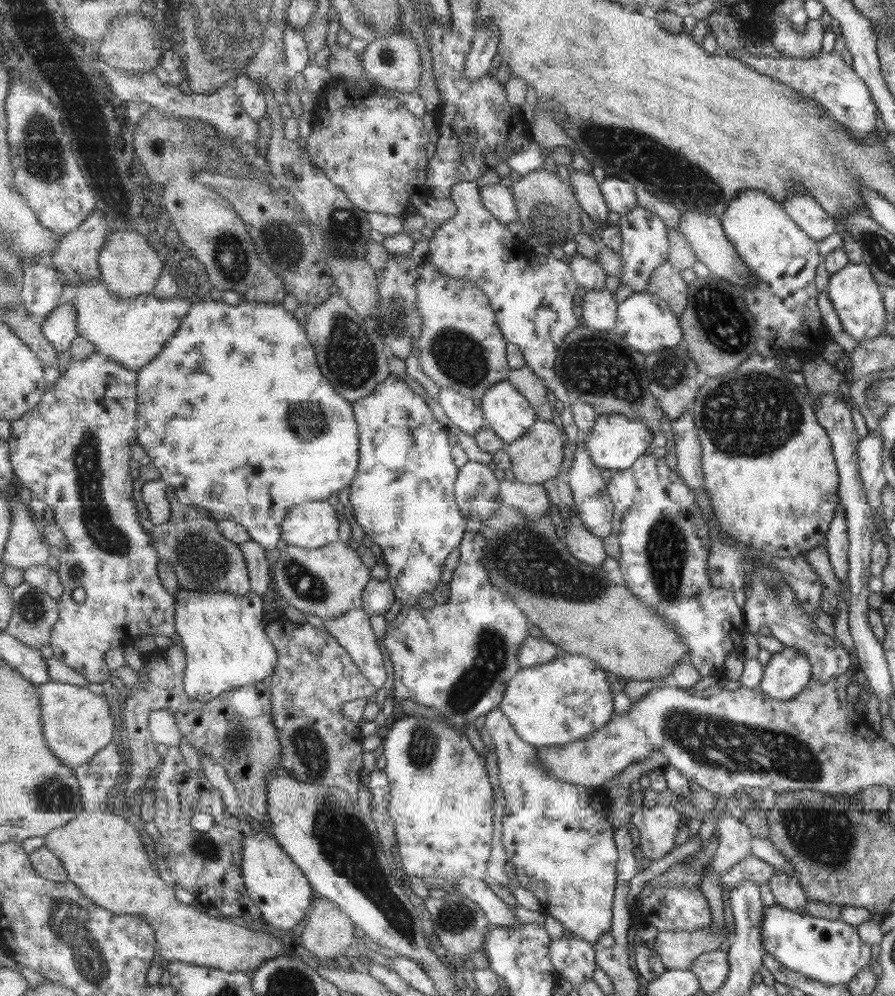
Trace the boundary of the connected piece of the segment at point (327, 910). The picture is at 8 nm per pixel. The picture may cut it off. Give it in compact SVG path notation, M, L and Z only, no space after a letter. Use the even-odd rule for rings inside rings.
M317 896L312 902L307 920L304 922L306 922L305 928L300 937L301 948L312 952L327 965L333 964L334 958L337 958L337 956L346 955L345 950L354 942L356 924L342 909L342 906L331 899Z

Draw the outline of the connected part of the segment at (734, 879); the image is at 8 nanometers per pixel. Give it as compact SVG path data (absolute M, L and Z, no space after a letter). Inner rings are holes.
M750 854L746 859L730 866L730 869L718 878L718 884L729 892L738 885L738 882L745 879L760 885L768 881L773 871L772 866Z

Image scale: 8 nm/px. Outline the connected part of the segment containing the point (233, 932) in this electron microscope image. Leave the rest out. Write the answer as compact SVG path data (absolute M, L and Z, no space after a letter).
M107 810L85 812L75 818L75 822L52 830L44 837L44 846L62 860L71 881L99 906L118 915L143 917L156 932L159 956L170 962L181 961L219 970L251 973L267 960L287 954L285 942L267 932L257 932L227 920L219 920L195 910L191 904L180 902L173 886L151 865L152 856L145 852L139 830L125 818L103 812Z

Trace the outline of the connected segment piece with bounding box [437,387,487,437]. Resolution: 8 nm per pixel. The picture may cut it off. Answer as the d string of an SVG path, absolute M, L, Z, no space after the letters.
M439 388L440 406L446 416L463 432L475 436L483 427L487 427L484 410L475 399L467 398L452 388Z

